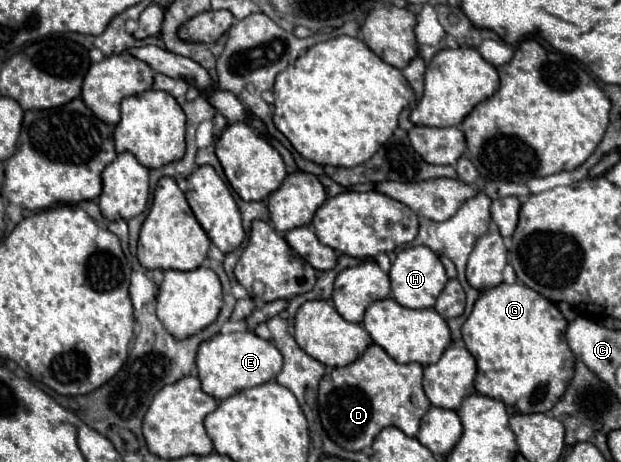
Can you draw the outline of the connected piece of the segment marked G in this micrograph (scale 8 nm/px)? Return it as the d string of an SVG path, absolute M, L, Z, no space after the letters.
M501 283L483 291L461 329L477 361L475 389L501 401L511 415L549 413L573 377L575 357L565 343L565 329L567 321L555 303L525 285Z

